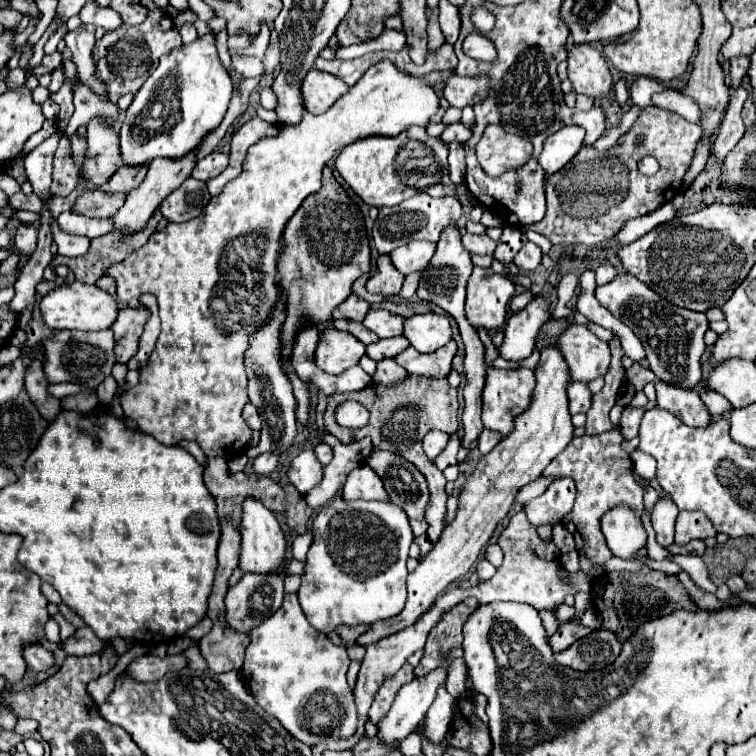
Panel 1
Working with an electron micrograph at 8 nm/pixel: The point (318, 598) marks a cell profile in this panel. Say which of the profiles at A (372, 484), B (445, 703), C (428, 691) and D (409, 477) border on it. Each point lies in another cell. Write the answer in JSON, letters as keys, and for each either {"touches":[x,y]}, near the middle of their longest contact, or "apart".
{"A":{"touches":[364,499]},"B":"apart","C":"apart","D":{"touches":[401,508]}}

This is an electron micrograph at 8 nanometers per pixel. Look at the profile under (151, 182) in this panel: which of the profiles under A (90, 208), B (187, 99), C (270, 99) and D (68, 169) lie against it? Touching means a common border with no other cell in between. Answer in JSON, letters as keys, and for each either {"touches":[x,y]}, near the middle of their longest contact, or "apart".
{"A":{"touches":[120,206]},"B":{"touches":[170,159]},"C":"apart","D":"apart"}

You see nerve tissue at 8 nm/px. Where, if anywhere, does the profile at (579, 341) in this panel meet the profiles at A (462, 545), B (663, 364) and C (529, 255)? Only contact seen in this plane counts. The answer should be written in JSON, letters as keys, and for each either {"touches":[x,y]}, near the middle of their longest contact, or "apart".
{"A":{"touches":[564,360]},"B":"apart","C":"apart"}

